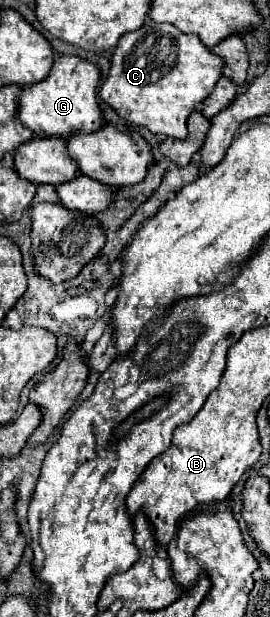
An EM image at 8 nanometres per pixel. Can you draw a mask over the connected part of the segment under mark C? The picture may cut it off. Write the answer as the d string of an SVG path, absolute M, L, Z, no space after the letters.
M144 22L142 28L120 38L100 96L128 122L182 140L188 136L188 116L212 92L220 76L222 58L212 54L196 34L184 34L170 24Z

